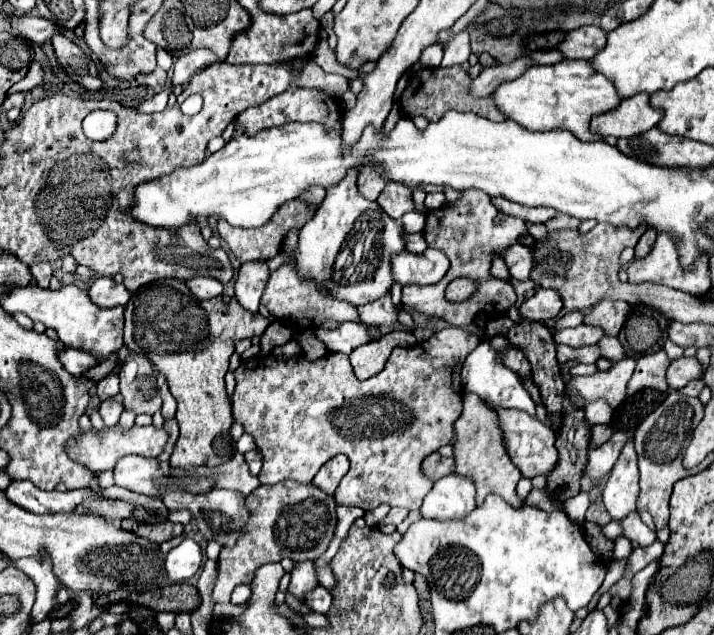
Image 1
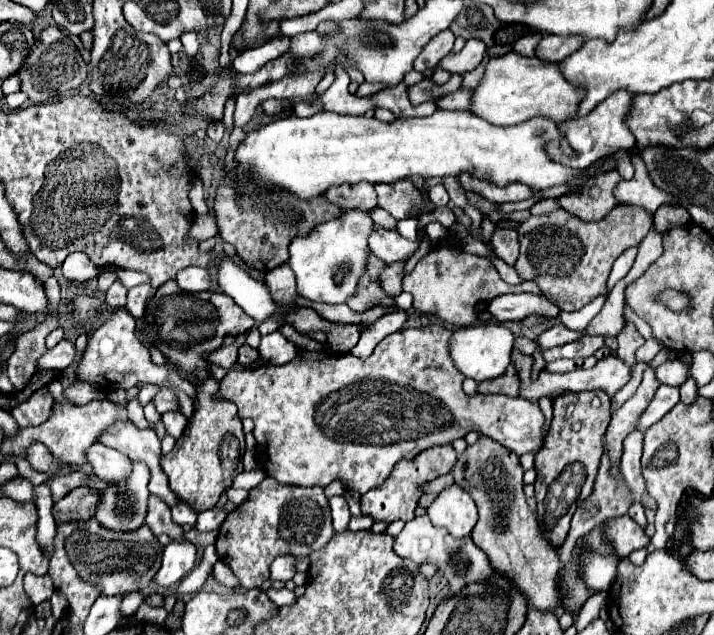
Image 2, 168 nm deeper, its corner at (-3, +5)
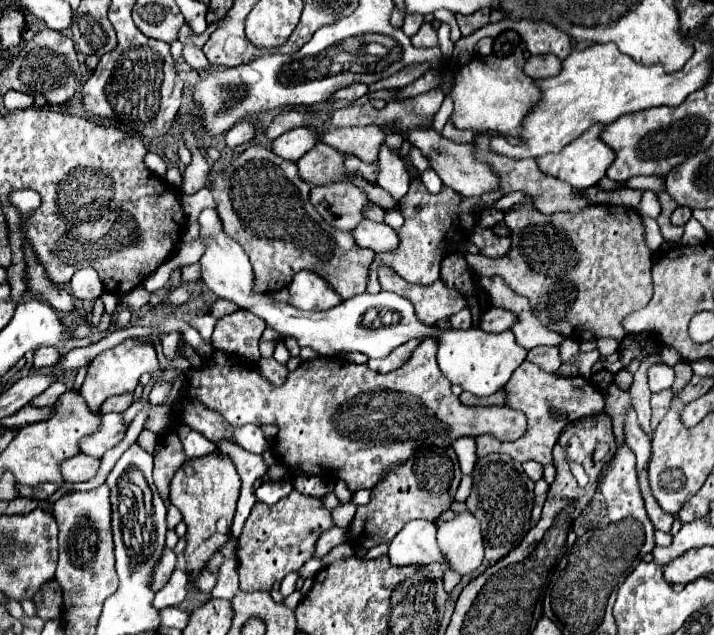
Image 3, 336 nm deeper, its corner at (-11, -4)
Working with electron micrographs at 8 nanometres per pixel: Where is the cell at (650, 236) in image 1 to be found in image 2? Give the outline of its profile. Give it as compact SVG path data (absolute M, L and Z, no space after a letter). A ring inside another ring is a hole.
M659 206L659 210L653 214L653 228L657 232L667 232L671 226L685 226L689 222L689 214L681 206Z

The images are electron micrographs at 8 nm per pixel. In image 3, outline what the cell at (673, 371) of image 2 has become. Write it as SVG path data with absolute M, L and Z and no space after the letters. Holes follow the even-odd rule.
M653 363L647 371L647 379L649 379L651 391L665 391L665 389L671 389L671 385L675 381L675 373L665 363Z

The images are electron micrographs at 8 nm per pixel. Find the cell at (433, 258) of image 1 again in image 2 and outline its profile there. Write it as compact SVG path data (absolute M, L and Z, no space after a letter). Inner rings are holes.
M377 226L375 234L371 234L371 238L369 238L369 246L377 258L381 258L385 264L393 264L393 262L409 260L417 252L419 242L417 240L411 242L395 230L387 232Z

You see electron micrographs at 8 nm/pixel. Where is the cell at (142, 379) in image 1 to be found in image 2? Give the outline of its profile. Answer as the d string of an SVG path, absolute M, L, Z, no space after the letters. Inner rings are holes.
M159 388L159 392L155 394L153 404L159 414L165 414L167 410L179 410L179 402L177 402L175 394L171 390L163 390L163 388Z

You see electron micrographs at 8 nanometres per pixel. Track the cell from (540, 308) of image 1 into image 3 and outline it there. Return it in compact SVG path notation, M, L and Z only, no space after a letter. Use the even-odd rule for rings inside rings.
M489 309L479 317L479 329L487 331L487 333L499 333L499 331L507 331L511 329L511 323L515 323L515 315L511 315L509 311L503 309Z

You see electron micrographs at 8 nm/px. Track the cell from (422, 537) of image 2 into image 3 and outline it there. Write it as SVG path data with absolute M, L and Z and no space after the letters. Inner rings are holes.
M409 521L389 543L387 557L391 565L417 565L431 561L443 563L435 533L437 527L431 521Z

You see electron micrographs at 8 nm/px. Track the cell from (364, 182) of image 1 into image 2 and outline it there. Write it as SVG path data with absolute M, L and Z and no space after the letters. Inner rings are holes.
M343 184L333 186L325 194L331 198L331 202L339 204L341 210L347 208L361 208L361 210L373 210L377 206L377 194L371 184Z

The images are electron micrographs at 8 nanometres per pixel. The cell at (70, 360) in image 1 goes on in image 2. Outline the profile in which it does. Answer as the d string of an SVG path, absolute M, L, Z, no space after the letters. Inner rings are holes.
M61 340L55 348L47 350L39 358L41 370L65 370L75 358L75 344L71 340Z

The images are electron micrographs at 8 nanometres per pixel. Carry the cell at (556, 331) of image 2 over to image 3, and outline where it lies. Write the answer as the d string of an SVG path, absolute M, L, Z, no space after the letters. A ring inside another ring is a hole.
M535 347L527 353L527 361L535 363L545 373L555 373L561 367L559 349L557 347Z

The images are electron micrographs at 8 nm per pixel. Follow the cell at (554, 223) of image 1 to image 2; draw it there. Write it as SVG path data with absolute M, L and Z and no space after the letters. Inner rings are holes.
M547 198L543 202L537 202L533 208L531 208L531 214L533 216L539 216L539 214L551 214L555 210L559 210L559 198Z

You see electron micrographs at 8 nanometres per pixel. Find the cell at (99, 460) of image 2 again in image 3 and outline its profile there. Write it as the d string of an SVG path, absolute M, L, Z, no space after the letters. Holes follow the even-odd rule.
M73 455L71 459L65 459L59 469L63 475L65 483L79 483L79 481L89 481L99 469L101 459L91 459L89 455Z

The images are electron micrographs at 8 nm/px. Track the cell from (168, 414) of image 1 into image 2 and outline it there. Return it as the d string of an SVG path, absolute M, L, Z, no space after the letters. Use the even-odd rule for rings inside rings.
M181 410L165 412L161 420L163 420L165 428L167 428L167 434L171 434L173 438L179 438L179 436L181 436L181 432L183 432L183 428L185 428L185 422L187 422L187 418L183 416Z

